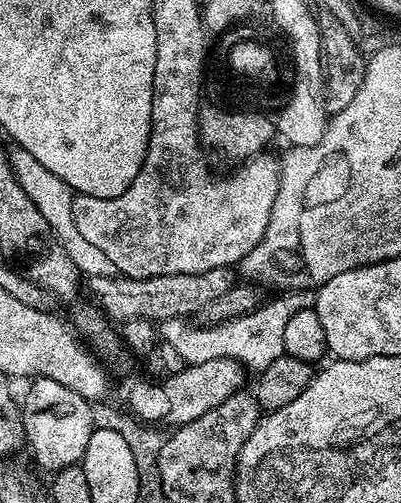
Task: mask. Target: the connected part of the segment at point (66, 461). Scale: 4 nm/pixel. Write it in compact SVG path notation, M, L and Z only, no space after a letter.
M37 377L31 382L28 394L22 397L24 440L32 448L36 461L47 471L79 465L86 455L86 443L94 428L90 401L76 394L69 387L53 379Z

